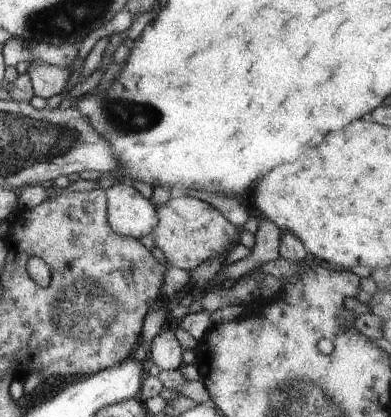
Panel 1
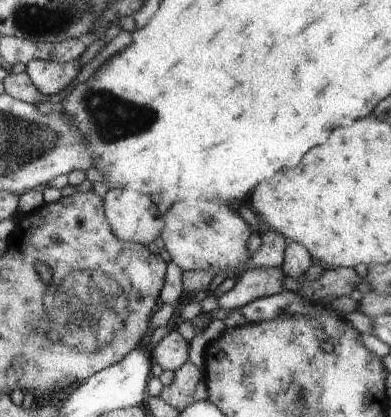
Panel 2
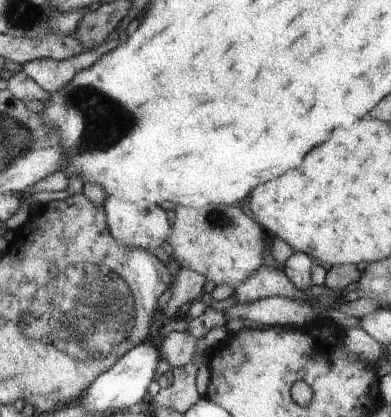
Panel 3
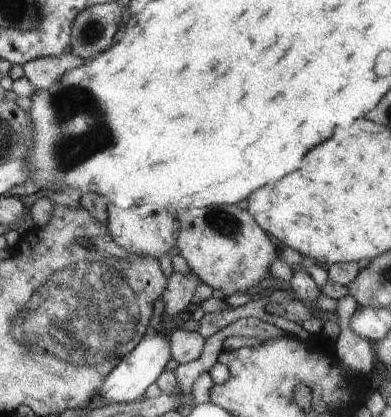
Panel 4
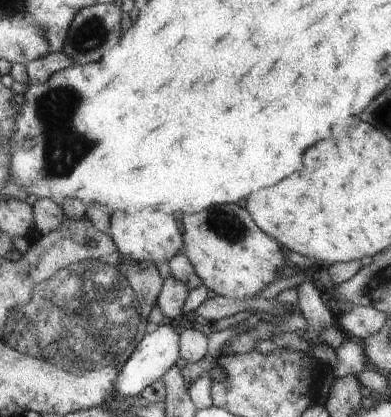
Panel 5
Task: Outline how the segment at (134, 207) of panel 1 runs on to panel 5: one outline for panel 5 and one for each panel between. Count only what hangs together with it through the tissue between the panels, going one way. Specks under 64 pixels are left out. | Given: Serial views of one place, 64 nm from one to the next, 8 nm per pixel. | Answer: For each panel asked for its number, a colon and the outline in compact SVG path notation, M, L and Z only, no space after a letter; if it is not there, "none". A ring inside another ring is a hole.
2: M111 188L105 192L103 200L103 214L111 226L111 232L125 242L147 246L147 242L155 240L165 228L165 220L149 196L133 190Z
3: M107 196L101 208L105 210L109 232L119 244L153 252L157 246L161 246L169 238L169 220L167 220L165 212L149 200L131 202L131 200L117 200L113 196Z
4: M107 204L105 208L105 228L109 230L111 238L117 242L117 246L129 250L131 254L143 254L143 256L153 256L157 258L159 254L165 254L173 242L177 242L177 232L179 232L179 222L175 222L167 210L163 208L153 208L149 204L141 206L131 206L131 208L119 208L117 204Z
5: M121 210L109 212L111 220L109 220L109 238L115 242L117 250L137 262L151 262L151 264L159 264L159 262L169 262L169 258L181 248L181 234L179 232L179 224L173 220L171 214L165 212L151 212L151 210L141 210L137 214L127 214Z

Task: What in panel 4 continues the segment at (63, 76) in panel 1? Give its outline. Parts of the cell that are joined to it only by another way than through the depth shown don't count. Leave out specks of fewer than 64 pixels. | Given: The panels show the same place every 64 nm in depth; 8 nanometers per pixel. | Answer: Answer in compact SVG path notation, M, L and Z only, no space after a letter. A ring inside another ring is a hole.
M59 56L59 58L37 58L31 62L25 62L23 66L23 74L25 78L37 88L37 90L47 90L51 88L55 82L63 80L65 72L75 70L83 64L87 64L89 60L77 58L77 56Z

